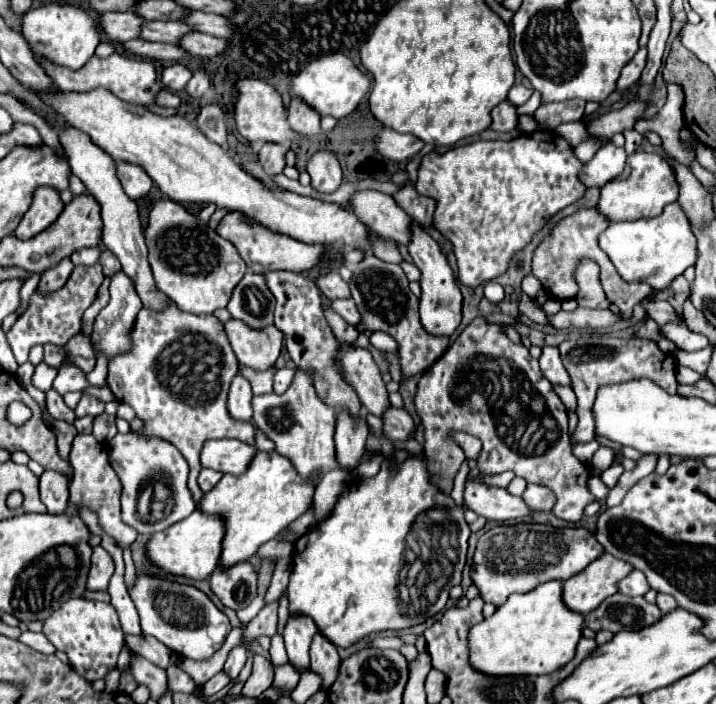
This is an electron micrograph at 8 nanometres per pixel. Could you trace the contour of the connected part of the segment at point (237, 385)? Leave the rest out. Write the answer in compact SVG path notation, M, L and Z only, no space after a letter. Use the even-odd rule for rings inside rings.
M236 375L230 393L228 393L228 413L236 421L250 421L250 403L252 401L252 389L246 385L246 379L242 375Z

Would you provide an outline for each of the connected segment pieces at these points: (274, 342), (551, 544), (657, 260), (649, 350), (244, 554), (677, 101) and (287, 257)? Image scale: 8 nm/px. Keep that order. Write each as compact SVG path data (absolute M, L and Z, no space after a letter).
M226 321L224 333L240 361L240 365L250 365L252 369L268 369L276 363L282 349L282 331L274 325L262 331L250 331L242 321Z
M538 523L500 525L484 531L474 553L472 581L480 589L486 603L500 607L512 593L528 593L540 583L562 579L580 573L604 553L594 533L584 527L552 527Z
M678 203L666 205L664 211L654 219L610 223L608 229L600 235L600 247L610 257L624 281L646 283L654 291L670 287L670 283L698 259L690 221Z
M582 337L582 339L568 339L558 345L562 363L572 379L572 391L578 399L578 425L570 433L572 445L588 443L594 439L594 419L590 413L590 405L594 403L596 389L610 383L622 383L630 379L650 379L660 385L668 393L676 393L676 359L670 353L662 353L654 341L648 339L614 339L614 337Z
M258 451L246 473L224 475L218 485L204 495L200 511L220 515L226 521L226 537L222 551L222 567L238 561L248 561L262 543L276 539L294 519L306 513L312 505L316 477L300 477L292 461L276 451Z
M670 85L670 99L666 101L666 105L654 115L654 117L644 117L638 119L634 129L644 135L650 129L656 129L656 133L662 137L664 141L664 149L678 161L684 165L692 165L696 159L696 151L694 149L686 149L680 139L678 133L684 127L684 117L682 117L682 105L684 105L684 93L678 85Z
M230 211L220 225L216 227L216 231L220 233L220 237L228 239L240 253L240 257L246 261L246 265L254 271L254 273L266 273L266 271L310 271L314 265L320 263L320 257L324 253L322 245L308 245L302 241L296 241L288 235L282 233L274 233L270 229L266 229L264 225L260 225L258 221L254 221L252 217L240 213L240 211Z

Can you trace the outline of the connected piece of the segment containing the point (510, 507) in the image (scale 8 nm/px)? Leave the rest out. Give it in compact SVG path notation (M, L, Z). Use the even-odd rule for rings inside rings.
M468 479L464 485L464 505L466 509L490 519L490 521L506 521L524 515L532 515L526 505L522 505L520 497L510 495L502 487L480 483L478 479Z

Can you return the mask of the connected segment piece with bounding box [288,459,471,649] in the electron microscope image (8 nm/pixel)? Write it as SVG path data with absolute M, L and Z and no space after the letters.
M408 459L398 465L396 475L390 473L388 465L382 465L376 477L350 485L340 495L332 515L296 541L288 585L290 615L310 617L330 643L344 649L370 633L400 631L420 624L418 616L398 617L394 581L398 581L398 569L405 564L406 536L414 517L442 507L450 513L450 519L459 529L458 560L448 581L451 587L459 585L471 535L464 521L464 511L456 507L451 497L430 485L424 461Z

